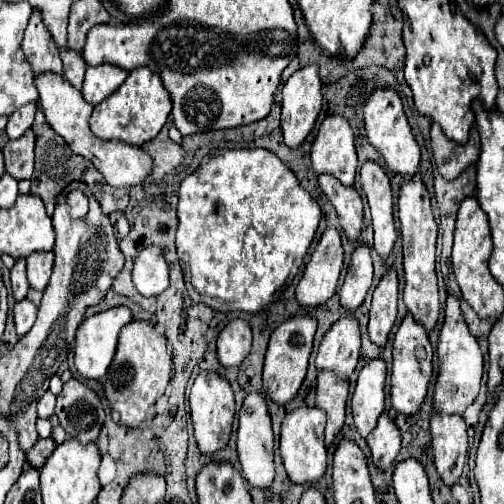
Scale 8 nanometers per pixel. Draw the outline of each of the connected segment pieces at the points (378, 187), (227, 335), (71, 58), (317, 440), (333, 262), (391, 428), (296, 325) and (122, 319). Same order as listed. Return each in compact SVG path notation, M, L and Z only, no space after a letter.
M366 161L362 165L362 171L360 171L360 183L362 183L362 189L366 193L370 213L372 213L374 249L382 259L386 259L392 253L392 247L396 241L390 179L378 163Z
M244 321L228 323L218 335L218 361L224 369L238 367L250 353L252 331Z
M64 49L64 53L60 53L62 63L64 63L64 77L76 87L82 89L82 81L84 81L84 71L86 71L86 61L82 59L82 55L78 51L72 49Z
M318 407L294 409L282 421L280 457L294 485L310 485L324 477L328 467L328 453L324 445L324 425L326 425L326 417L324 417L324 411Z
M326 229L296 287L298 305L304 309L324 305L336 293L340 269L342 269L340 233L336 229Z
M386 413L380 415L376 429L368 435L366 441L372 453L372 461L378 469L390 469L396 463L400 453L400 431Z
M296 315L272 331L270 341L268 341L266 361L264 361L264 373L262 373L266 399L270 399L278 405L286 405L296 397L296 393L306 377L314 333L316 333L316 321L310 315L304 315L304 317Z
M112 307L106 311L100 311L96 315L86 317L78 331L76 331L76 349L74 349L74 363L76 369L82 377L86 379L102 379L114 359L116 353L116 343L118 343L118 333L124 325L132 321L132 311L128 307Z

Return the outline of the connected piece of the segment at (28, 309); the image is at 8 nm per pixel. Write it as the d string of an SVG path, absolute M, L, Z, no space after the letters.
M22 299L20 303L14 305L12 313L14 313L14 323L16 323L16 333L20 337L26 335L36 321L36 305L28 299Z

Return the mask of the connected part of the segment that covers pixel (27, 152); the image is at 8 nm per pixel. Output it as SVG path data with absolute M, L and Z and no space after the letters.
M28 129L22 137L8 141L2 149L6 159L6 171L14 179L30 179L34 171L34 133Z

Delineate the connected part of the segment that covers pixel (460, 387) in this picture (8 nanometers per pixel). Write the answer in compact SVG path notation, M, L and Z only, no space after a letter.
M448 297L446 301L446 317L444 317L444 325L438 341L438 359L440 359L440 371L438 371L436 389L434 389L434 409L436 413L462 415L478 397L484 359L478 347L478 341L468 333L468 327L464 323L456 297Z

